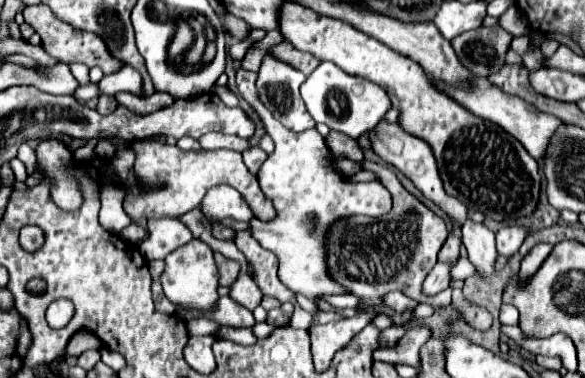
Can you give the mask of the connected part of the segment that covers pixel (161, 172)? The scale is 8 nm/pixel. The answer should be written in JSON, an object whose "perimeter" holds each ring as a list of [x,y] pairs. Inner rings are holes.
{"perimeter":[[[135,141],[131,143],[131,149],[135,151],[135,175],[145,185],[143,195],[129,195],[123,203],[125,213],[131,217],[131,221],[149,221],[149,219],[163,219],[163,217],[181,217],[183,213],[197,207],[207,193],[209,185],[231,185],[235,187],[243,199],[249,203],[251,211],[257,219],[273,219],[275,209],[271,201],[263,195],[263,191],[257,185],[257,177],[249,173],[245,167],[241,153],[231,149],[215,149],[215,151],[181,151],[179,147],[169,147],[157,141]]]}

